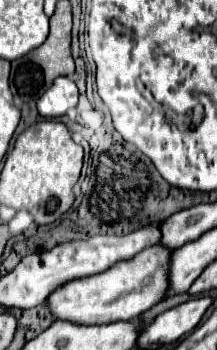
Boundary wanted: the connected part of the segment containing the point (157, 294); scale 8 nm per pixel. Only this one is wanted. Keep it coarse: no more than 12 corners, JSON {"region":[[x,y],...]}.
{"region":[[150,246],[52,292],[56,320],[134,320],[166,296],[172,248]]}

